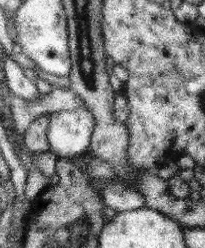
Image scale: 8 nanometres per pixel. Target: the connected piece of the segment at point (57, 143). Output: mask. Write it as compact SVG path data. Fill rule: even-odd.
M81 102L76 110L48 114L49 151L59 157L77 157L88 153L95 118L88 105Z

